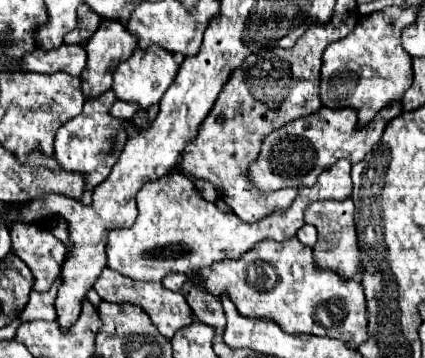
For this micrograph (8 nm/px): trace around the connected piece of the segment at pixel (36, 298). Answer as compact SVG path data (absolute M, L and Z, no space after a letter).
M58 277L58 281L56 281L56 283L50 287L50 291L46 291L46 293L36 293L36 291L32 291L26 307L22 309L22 315L17 316L18 321L24 323L37 319L53 321L54 317L56 317L54 301L56 301L56 295L58 295L58 289L60 289L60 287L62 287L62 277Z

